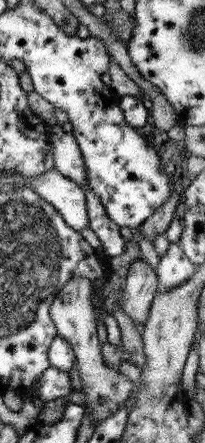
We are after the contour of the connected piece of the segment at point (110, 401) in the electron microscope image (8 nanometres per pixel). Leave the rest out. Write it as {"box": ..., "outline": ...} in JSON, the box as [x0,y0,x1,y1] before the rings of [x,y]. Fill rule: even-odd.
{"box":[50,276,135,427],"outline":[[[75,276],[67,282],[50,305],[50,316],[56,325],[58,336],[66,339],[74,349],[79,365],[79,375],[85,386],[84,413],[91,411],[97,420],[96,427],[107,418],[116,414],[118,409],[125,407],[130,395],[134,392],[135,384],[124,376],[123,370],[113,370],[105,367],[101,357],[101,345],[95,331],[95,313],[91,305],[92,283],[83,276]]]}

